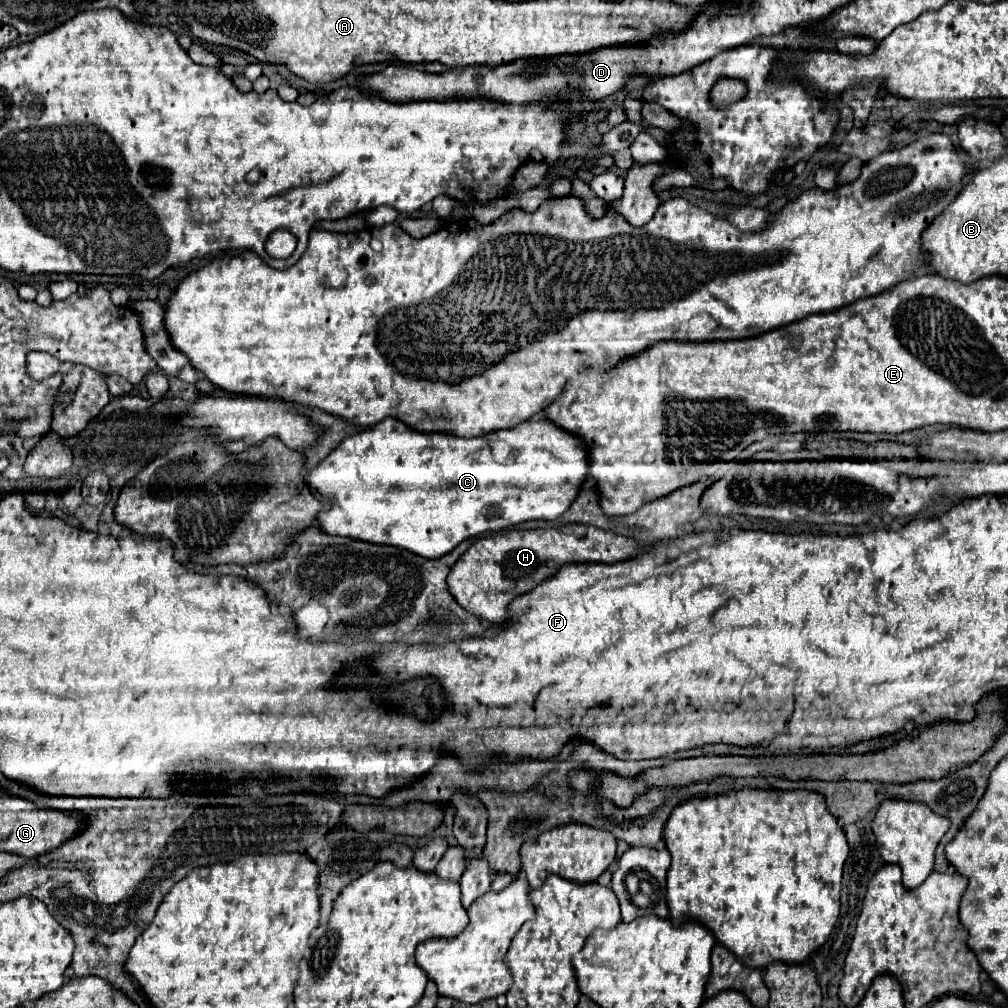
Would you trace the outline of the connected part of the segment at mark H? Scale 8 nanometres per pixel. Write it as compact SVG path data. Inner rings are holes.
M566 524L560 528L538 530L508 530L502 534L476 540L454 562L448 572L446 584L456 602L474 616L482 616L494 624L504 622L508 616L508 604L524 592L536 588L544 578L556 574L562 564L570 562L610 562L632 558L639 552L636 540L604 532L588 524Z

